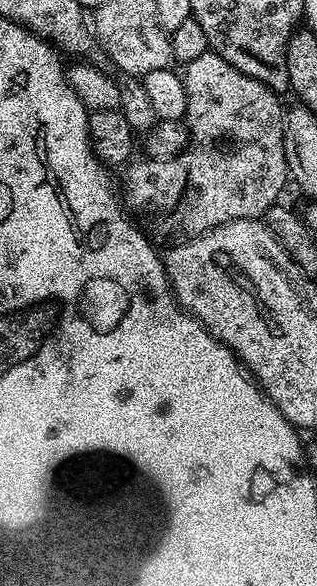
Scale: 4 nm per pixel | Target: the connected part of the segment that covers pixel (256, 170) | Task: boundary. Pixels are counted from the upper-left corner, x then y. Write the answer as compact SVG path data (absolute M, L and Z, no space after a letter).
M212 51L199 55L199 59L191 59L191 63L184 66L183 80L187 91L184 120L191 144L176 157L134 160L124 170L124 208L157 243L190 241L223 223L264 218L266 211L282 200L285 180L291 177L283 108L277 102L278 94L274 90L259 83L259 79L251 79L251 75L243 75L243 71L231 67L227 59Z

